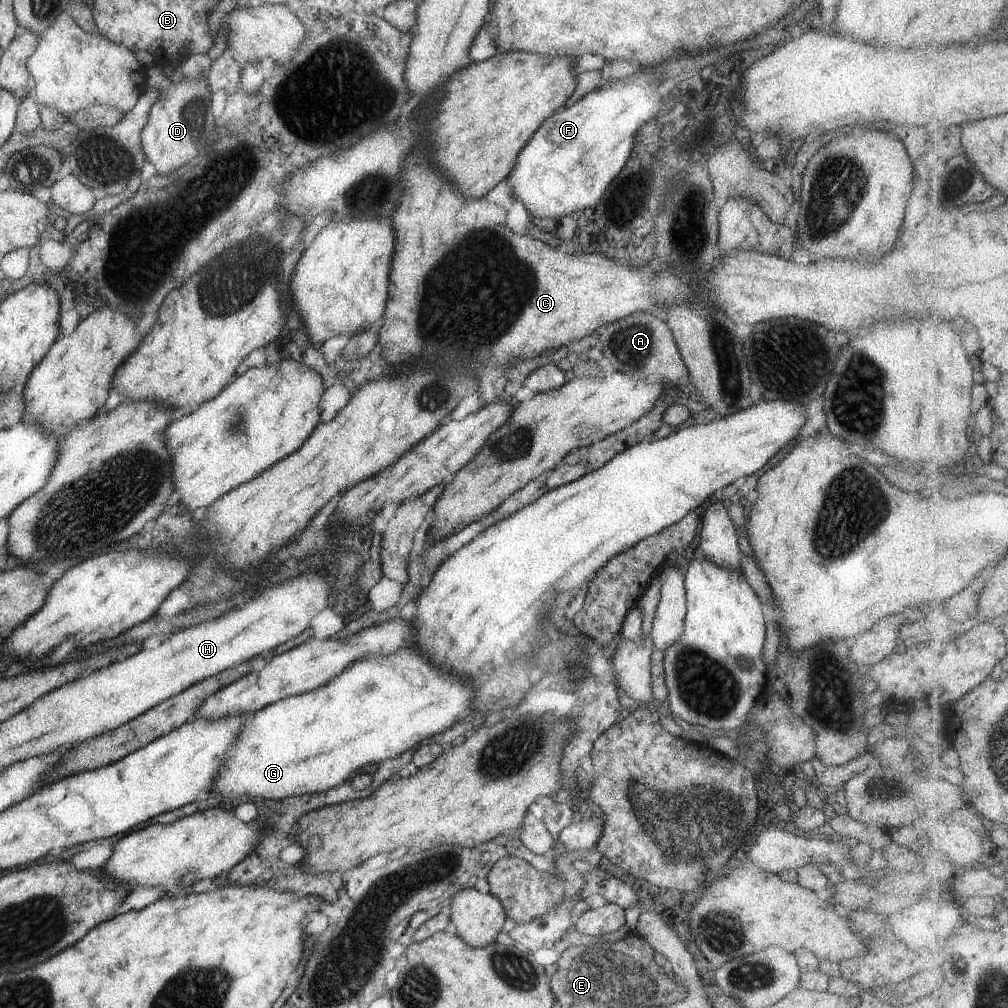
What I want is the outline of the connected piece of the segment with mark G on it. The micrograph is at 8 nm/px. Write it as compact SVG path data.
M398 650L389 656L365 656L345 666L345 670L323 684L323 688L278 699L257 710L253 718L243 724L237 744L229 750L229 756L225 756L225 764L219 768L217 778L213 778L209 796L211 792L225 798L245 794L251 798L277 801L334 788L356 772L394 758L462 720L472 710L473 690L469 676L461 676L459 672L453 672L453 668L445 668L441 662L435 664L416 651Z

